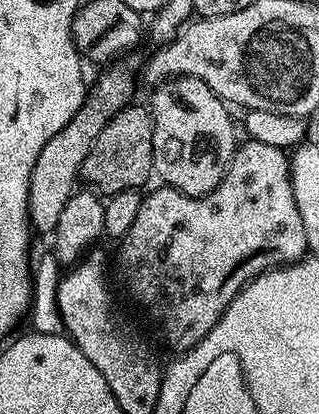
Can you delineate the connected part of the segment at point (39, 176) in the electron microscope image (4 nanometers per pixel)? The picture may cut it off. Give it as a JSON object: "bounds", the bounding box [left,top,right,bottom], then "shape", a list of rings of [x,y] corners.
{"bounds":[27,59,135,233],"shape":[[[125,59],[116,60],[113,64],[106,66],[99,79],[92,82],[88,97],[84,99],[81,109],[72,117],[65,125],[61,132],[54,134],[53,137],[45,143],[44,149],[38,154],[37,162],[33,167],[33,173],[29,177],[29,201],[27,202],[27,217],[36,232],[47,231],[47,233],[54,232],[57,221],[61,218],[61,209],[65,209],[65,205],[69,201],[69,197],[75,194],[77,184],[80,182],[83,163],[85,157],[88,156],[89,151],[93,147],[94,141],[97,139],[101,129],[108,123],[119,111],[130,104],[130,99],[133,95],[135,87],[135,75],[131,71]]]}

